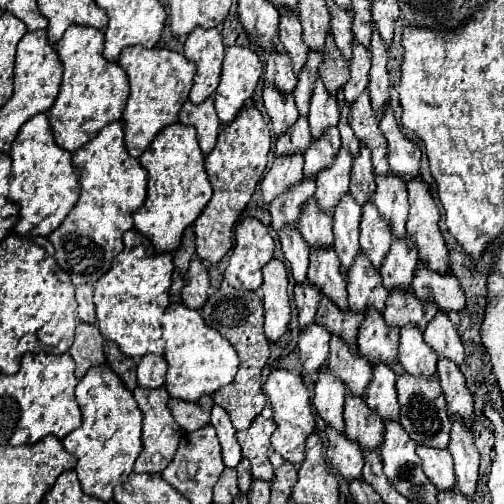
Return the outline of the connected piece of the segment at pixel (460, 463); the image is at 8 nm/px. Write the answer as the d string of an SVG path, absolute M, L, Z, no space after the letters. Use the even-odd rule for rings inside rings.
M450 417L452 431L450 431L450 445L448 451L454 457L454 471L456 471L456 487L464 497L474 497L476 481L478 481L478 451L474 447L472 431L456 417Z

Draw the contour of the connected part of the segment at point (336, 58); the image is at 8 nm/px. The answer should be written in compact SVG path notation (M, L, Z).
M328 35L328 39L326 39L326 49L324 49L322 57L324 57L324 61L320 65L320 79L324 81L330 95L336 95L338 89L342 89L348 83L350 71L348 71L348 63L344 61L342 53L336 47L332 35Z

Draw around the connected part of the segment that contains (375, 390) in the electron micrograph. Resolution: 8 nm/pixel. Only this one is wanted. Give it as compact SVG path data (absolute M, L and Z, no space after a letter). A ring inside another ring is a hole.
M378 363L374 367L374 377L370 381L370 387L366 389L366 403L380 419L398 419L398 397L396 397L396 375L390 371L390 367Z

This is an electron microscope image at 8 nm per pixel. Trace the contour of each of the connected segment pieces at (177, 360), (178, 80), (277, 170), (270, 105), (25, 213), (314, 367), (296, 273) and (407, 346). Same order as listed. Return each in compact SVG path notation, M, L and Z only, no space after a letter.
M180 301L170 303L162 317L162 329L166 339L164 357L168 361L166 389L172 397L178 397L182 401L198 401L202 395L212 395L216 389L232 383L240 359L234 347L230 347L230 343L226 343L226 339L218 335L218 331L204 323L198 311L188 309Z
M138 45L124 47L118 63L128 73L130 79L130 97L122 115L122 121L126 123L124 141L128 153L138 159L150 147L150 143L154 141L156 133L162 127L178 121L178 111L182 103L188 99L196 67L176 51L158 49L158 47L146 49Z
M302 155L274 159L272 169L262 179L262 197L266 207L270 207L270 203L278 195L290 191L290 187L296 187L298 183L302 183L302 165L304 165Z
M264 87L264 107L272 119L272 127L278 135L286 133L298 121L298 109L292 95L282 95L274 87Z
M46 113L34 115L22 125L14 143L12 143L12 181L8 185L10 201L20 205L20 219L14 225L14 233L28 237L28 235L42 235L48 237L54 227L58 227L70 209L76 205L80 197L80 171L72 163L72 153L62 149L54 141L54 131L48 121Z
M312 323L308 329L300 333L298 349L304 375L310 375L314 379L318 371L326 367L326 359L330 355L330 333L326 331L326 327Z
M286 225L286 227L282 227L282 231L278 235L280 235L284 257L290 263L294 281L298 281L298 283L306 281L306 267L310 263L310 259L308 259L310 247L306 245L302 235L298 233L298 227L296 225Z
M406 325L400 329L400 363L402 367L422 379L436 379L438 377L438 357L436 353L424 343L422 331L414 325Z

